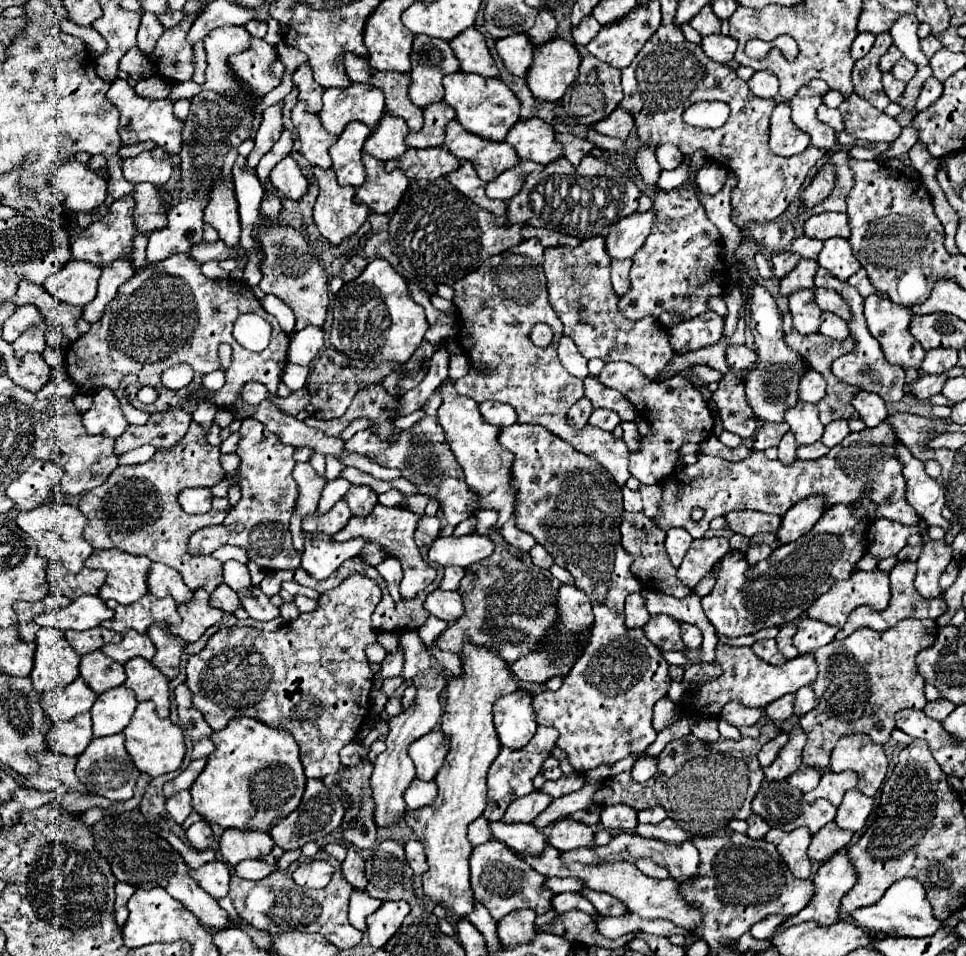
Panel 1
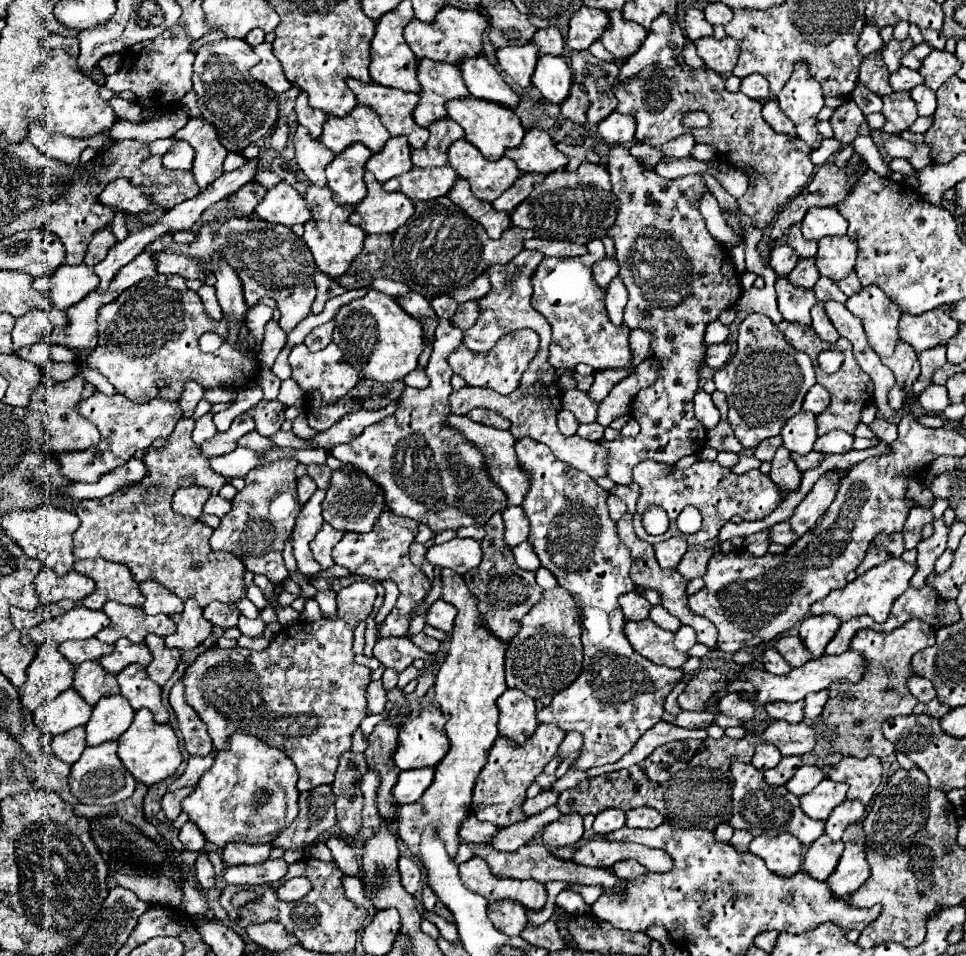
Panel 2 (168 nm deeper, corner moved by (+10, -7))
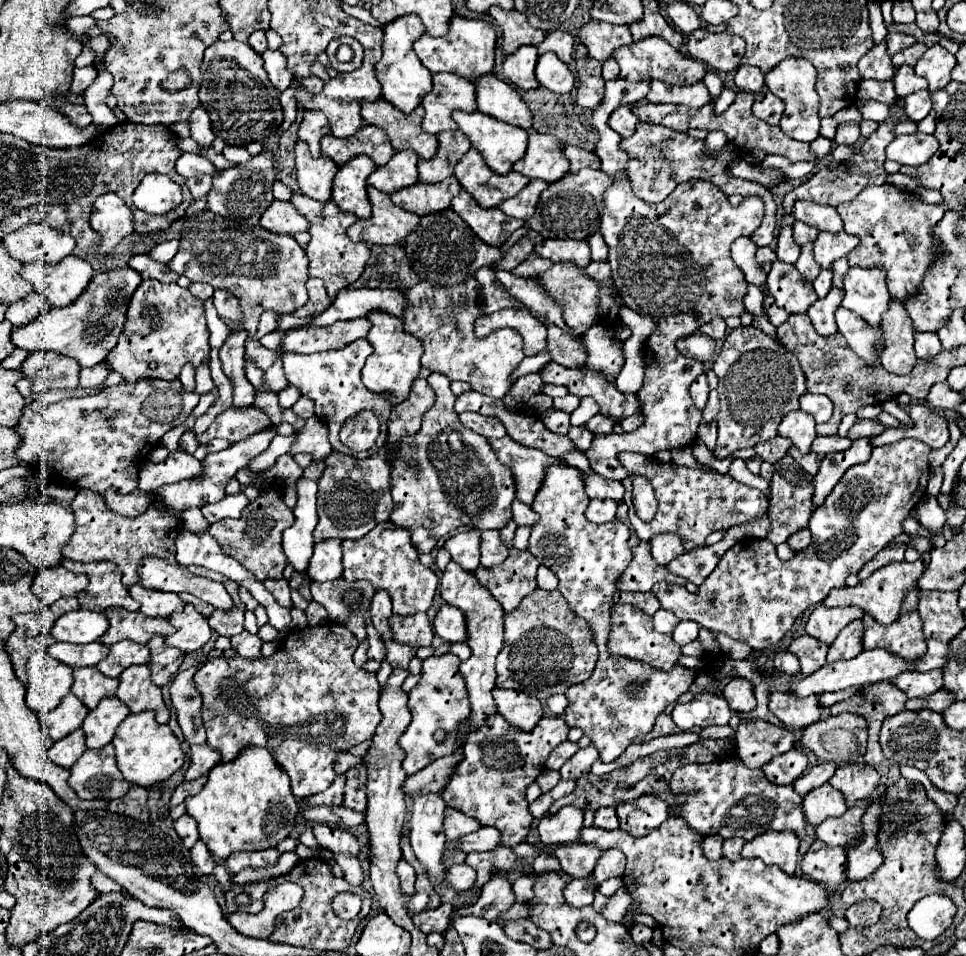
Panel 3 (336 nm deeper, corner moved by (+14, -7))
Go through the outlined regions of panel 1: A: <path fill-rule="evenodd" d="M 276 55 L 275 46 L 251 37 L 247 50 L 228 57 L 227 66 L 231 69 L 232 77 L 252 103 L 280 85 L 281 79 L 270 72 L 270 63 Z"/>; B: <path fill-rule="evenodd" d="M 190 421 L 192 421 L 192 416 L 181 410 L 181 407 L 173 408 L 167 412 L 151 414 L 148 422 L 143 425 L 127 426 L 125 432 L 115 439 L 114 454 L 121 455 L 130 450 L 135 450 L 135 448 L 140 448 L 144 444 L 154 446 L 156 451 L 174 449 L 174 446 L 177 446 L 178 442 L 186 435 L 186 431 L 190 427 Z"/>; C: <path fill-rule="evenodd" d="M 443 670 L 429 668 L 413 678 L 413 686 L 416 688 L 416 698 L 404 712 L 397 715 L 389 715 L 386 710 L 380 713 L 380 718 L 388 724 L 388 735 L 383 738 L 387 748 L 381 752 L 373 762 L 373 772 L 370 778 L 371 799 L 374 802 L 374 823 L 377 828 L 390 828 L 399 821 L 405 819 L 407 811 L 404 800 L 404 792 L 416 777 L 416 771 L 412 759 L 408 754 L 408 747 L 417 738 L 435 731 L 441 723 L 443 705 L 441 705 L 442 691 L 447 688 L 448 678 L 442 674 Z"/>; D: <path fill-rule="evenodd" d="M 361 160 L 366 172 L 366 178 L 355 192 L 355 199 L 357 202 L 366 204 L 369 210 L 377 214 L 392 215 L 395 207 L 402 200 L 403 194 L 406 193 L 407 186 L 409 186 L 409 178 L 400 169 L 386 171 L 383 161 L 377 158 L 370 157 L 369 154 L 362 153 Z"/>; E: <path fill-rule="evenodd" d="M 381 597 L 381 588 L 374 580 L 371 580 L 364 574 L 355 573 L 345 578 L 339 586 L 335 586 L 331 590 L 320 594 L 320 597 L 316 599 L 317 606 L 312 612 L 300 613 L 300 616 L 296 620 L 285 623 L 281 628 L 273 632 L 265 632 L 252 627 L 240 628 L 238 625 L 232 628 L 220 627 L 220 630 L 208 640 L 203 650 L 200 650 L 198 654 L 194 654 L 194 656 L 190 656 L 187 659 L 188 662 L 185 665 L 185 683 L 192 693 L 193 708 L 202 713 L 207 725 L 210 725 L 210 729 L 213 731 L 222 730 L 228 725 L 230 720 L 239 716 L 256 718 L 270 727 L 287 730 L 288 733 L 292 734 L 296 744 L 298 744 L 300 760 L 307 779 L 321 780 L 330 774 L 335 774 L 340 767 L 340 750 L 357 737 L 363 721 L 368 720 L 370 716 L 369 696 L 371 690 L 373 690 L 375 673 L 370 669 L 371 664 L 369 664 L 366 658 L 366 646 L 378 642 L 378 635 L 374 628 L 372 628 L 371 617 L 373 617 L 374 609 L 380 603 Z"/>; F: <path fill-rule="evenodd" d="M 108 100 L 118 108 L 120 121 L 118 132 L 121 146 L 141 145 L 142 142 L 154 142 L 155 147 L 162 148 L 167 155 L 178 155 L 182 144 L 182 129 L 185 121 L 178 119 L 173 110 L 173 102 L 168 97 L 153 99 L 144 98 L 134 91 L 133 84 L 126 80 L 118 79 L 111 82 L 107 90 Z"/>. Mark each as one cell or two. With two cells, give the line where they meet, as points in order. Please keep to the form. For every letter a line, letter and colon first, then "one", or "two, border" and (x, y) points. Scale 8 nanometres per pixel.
A: one
B: one
C: one
D: one
E: one
F: one

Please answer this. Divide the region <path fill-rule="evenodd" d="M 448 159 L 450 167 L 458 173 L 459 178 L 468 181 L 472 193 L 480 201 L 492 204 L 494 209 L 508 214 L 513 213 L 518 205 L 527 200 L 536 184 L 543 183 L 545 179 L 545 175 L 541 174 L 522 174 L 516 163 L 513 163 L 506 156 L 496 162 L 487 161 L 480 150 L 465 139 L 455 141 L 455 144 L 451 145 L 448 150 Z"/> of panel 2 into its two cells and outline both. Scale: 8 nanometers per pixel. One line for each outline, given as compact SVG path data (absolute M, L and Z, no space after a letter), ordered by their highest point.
M465 139L451 145L448 159L459 178L468 181L472 193L488 204L507 192L522 175L522 171L509 157L502 157L496 162L487 161L480 150Z
M522 174L515 185L512 185L507 192L502 193L500 197L497 197L496 200L493 201L492 206L494 206L496 210L504 211L508 214L513 213L518 205L521 205L522 202L527 200L530 193L535 189L536 184L543 183L544 179L545 175L541 174Z

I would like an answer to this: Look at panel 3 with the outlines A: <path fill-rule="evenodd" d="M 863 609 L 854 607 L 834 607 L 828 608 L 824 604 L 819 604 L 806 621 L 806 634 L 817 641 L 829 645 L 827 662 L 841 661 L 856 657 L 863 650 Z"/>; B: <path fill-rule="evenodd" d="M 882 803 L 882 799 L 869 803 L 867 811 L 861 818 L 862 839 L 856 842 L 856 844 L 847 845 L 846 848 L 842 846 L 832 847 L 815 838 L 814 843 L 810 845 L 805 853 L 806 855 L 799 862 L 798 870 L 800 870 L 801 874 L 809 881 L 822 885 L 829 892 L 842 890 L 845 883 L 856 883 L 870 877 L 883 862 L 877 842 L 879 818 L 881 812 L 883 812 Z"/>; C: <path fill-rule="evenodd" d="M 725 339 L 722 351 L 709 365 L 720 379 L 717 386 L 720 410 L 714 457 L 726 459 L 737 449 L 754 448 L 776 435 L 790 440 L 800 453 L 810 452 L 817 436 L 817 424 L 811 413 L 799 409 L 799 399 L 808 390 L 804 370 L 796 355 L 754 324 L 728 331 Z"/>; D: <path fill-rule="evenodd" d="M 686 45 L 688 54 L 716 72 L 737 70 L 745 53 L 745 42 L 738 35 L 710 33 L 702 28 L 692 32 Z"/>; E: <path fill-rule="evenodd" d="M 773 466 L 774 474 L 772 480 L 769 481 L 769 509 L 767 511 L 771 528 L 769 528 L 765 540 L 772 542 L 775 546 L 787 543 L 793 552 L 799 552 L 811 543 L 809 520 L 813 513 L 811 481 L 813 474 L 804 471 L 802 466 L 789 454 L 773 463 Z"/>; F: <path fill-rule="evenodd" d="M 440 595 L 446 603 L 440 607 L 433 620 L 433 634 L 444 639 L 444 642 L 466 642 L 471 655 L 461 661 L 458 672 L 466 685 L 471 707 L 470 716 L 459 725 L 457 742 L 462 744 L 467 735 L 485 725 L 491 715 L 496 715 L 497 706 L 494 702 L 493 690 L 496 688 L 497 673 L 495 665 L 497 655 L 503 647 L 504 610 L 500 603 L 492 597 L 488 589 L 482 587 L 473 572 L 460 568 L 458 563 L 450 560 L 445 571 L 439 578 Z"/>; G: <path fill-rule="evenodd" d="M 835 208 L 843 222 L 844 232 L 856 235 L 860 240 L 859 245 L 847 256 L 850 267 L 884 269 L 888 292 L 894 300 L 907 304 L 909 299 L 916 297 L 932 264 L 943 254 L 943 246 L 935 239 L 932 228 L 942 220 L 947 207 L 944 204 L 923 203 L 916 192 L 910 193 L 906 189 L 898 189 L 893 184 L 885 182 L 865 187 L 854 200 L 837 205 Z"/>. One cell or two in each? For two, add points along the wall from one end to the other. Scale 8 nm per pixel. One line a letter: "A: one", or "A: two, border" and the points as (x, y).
A: two, border (860, 620), (852, 620), (833, 639), (829, 646)
B: two, border (845, 848), (846, 863), (844, 872), (847, 882)
C: two, border (798, 409), (791, 410), (779, 422), (776, 427), (778, 434)
D: one
E: two, border (808, 528), (803, 527), (796, 530), (785, 542)
F: two, border (446, 604), (453, 605), (461, 610), (465, 621), (465, 641)
G: one

